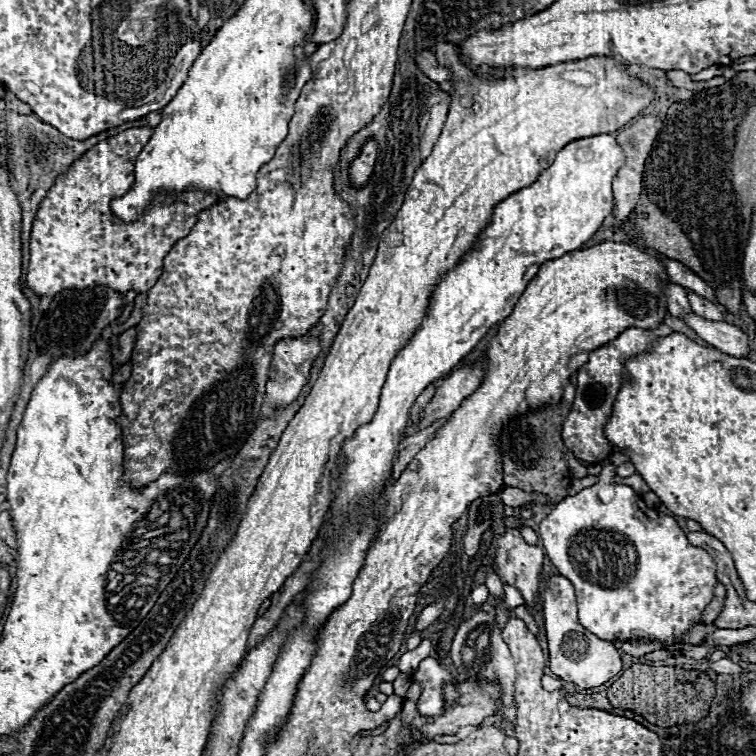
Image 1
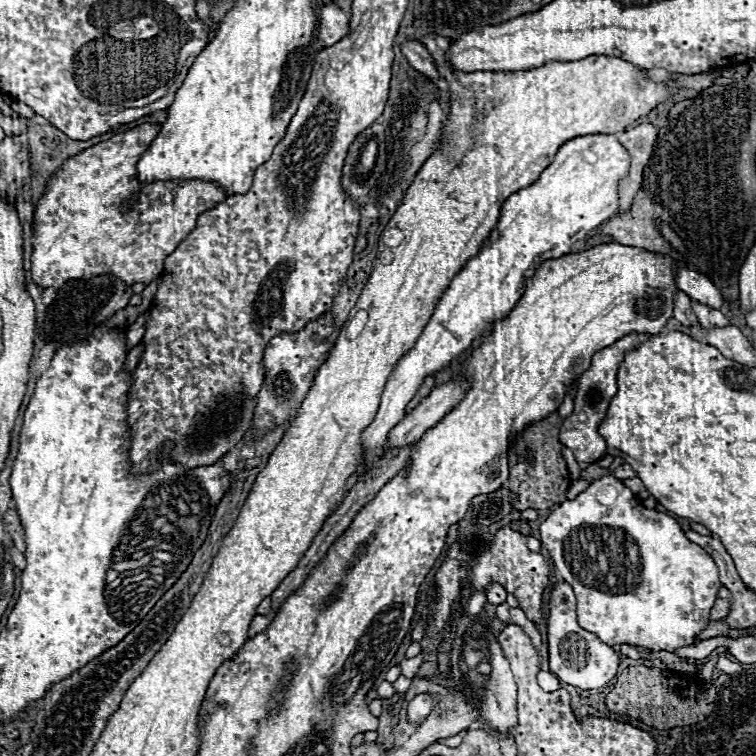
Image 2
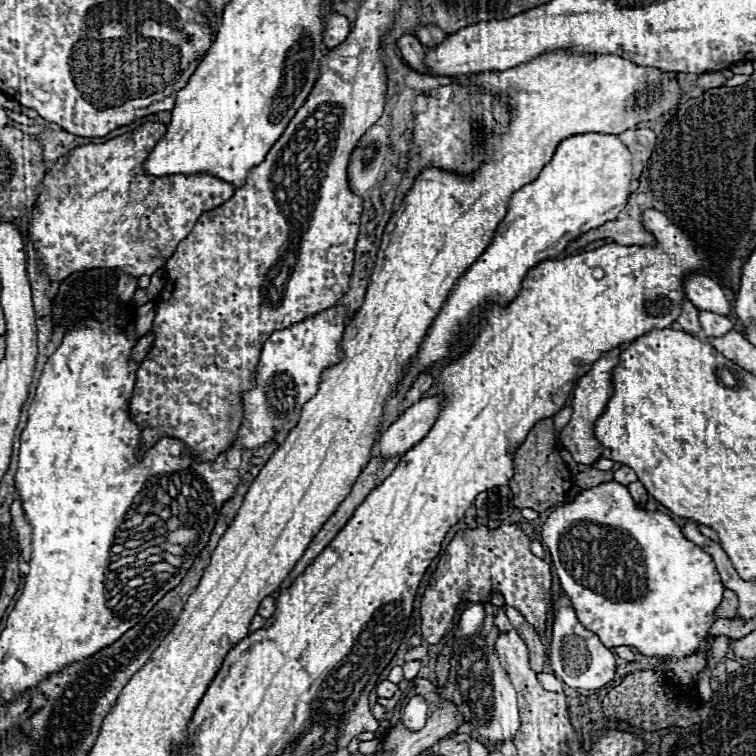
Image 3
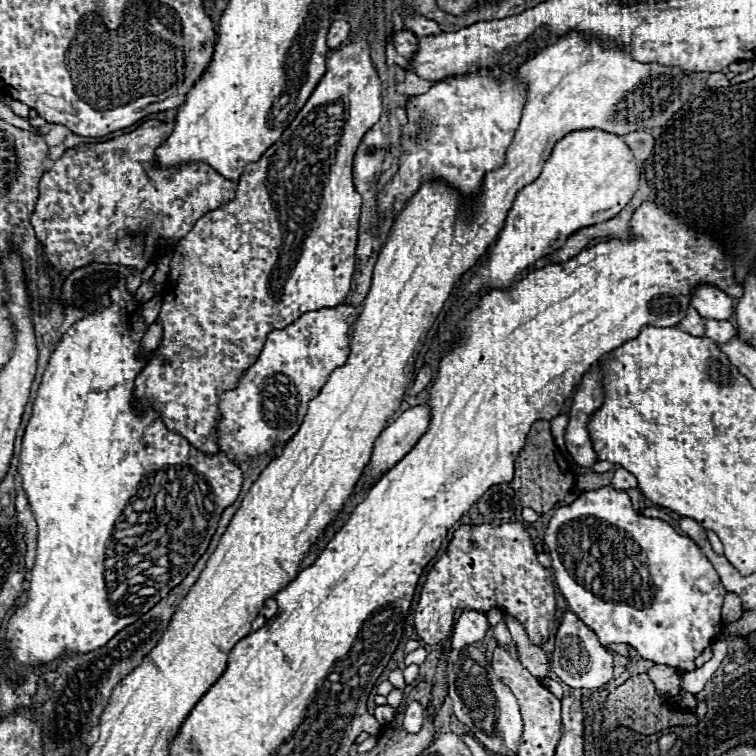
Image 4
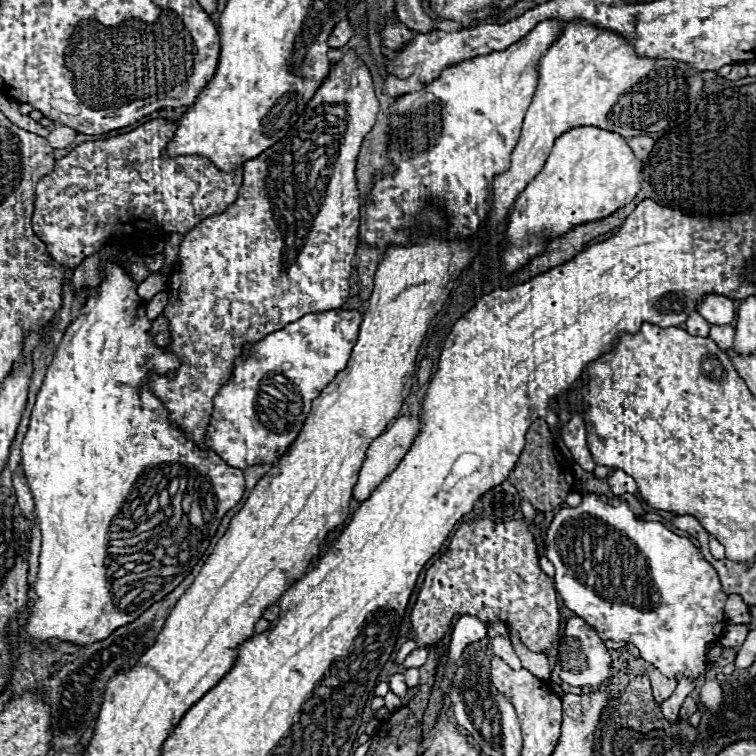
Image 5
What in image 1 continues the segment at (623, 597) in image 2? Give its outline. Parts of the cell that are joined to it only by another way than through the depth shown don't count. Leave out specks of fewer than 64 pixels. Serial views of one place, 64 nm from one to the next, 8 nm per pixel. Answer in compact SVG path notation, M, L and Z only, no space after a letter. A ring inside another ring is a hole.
M606 466L604 472L600 474L600 480L590 486L590 488L584 488L582 492L578 492L576 496L568 496L564 498L562 502L556 504L556 508L552 510L552 514L548 514L542 522L540 522L540 538L544 542L544 548L546 548L546 554L548 558L552 560L552 564L558 568L558 572L562 576L566 576L574 588L576 588L576 598L578 598L578 620L580 624L590 630L592 634L596 634L598 638L602 640L610 640L610 642L662 642L664 648L670 648L672 644L680 642L680 638L684 634L688 634L692 630L694 624L702 624L700 616L702 612L708 608L710 600L714 598L714 586L718 584L716 580L716 562L710 558L708 552L704 552L702 548L698 546L692 546L686 538L686 534L680 530L678 522L672 518L672 516L666 516L666 514L660 514L658 510L654 508L648 508L642 498L638 498L638 494L630 488L630 486L624 486L624 484L616 484L614 480L614 466Z

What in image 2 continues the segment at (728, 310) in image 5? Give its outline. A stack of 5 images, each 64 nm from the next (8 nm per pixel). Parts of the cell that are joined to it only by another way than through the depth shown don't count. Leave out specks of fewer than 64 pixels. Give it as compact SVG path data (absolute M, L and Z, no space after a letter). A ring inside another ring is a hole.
M678 268L678 288L682 292L686 292L694 302L706 304L708 308L714 310L722 310L726 306L722 294L718 292L718 288L702 274L692 272L688 268Z

